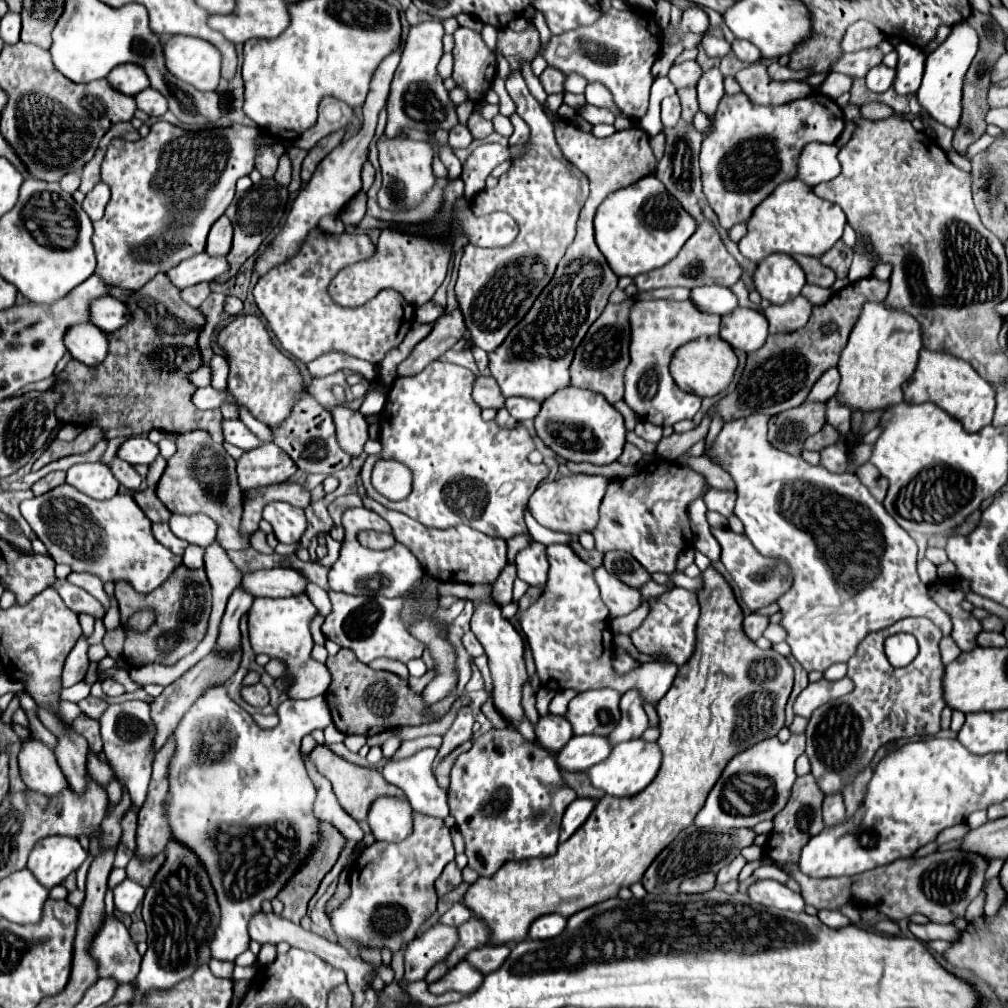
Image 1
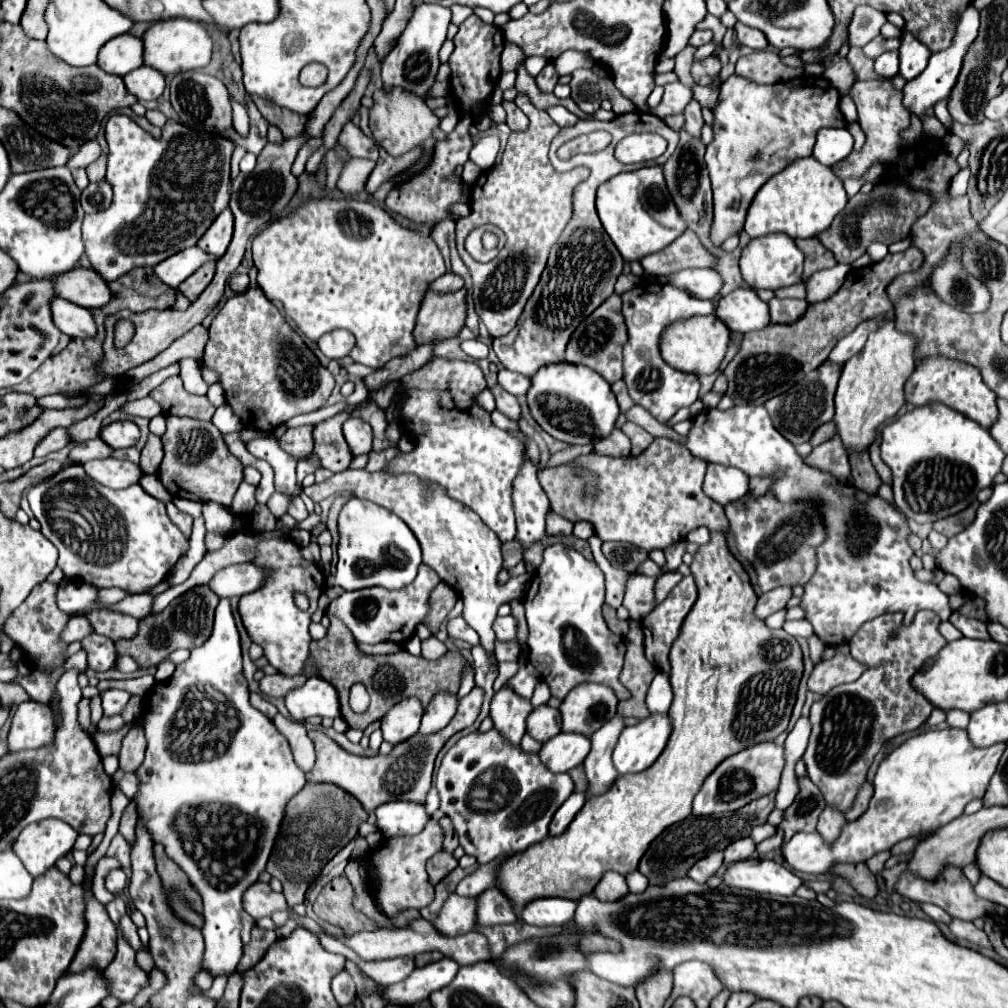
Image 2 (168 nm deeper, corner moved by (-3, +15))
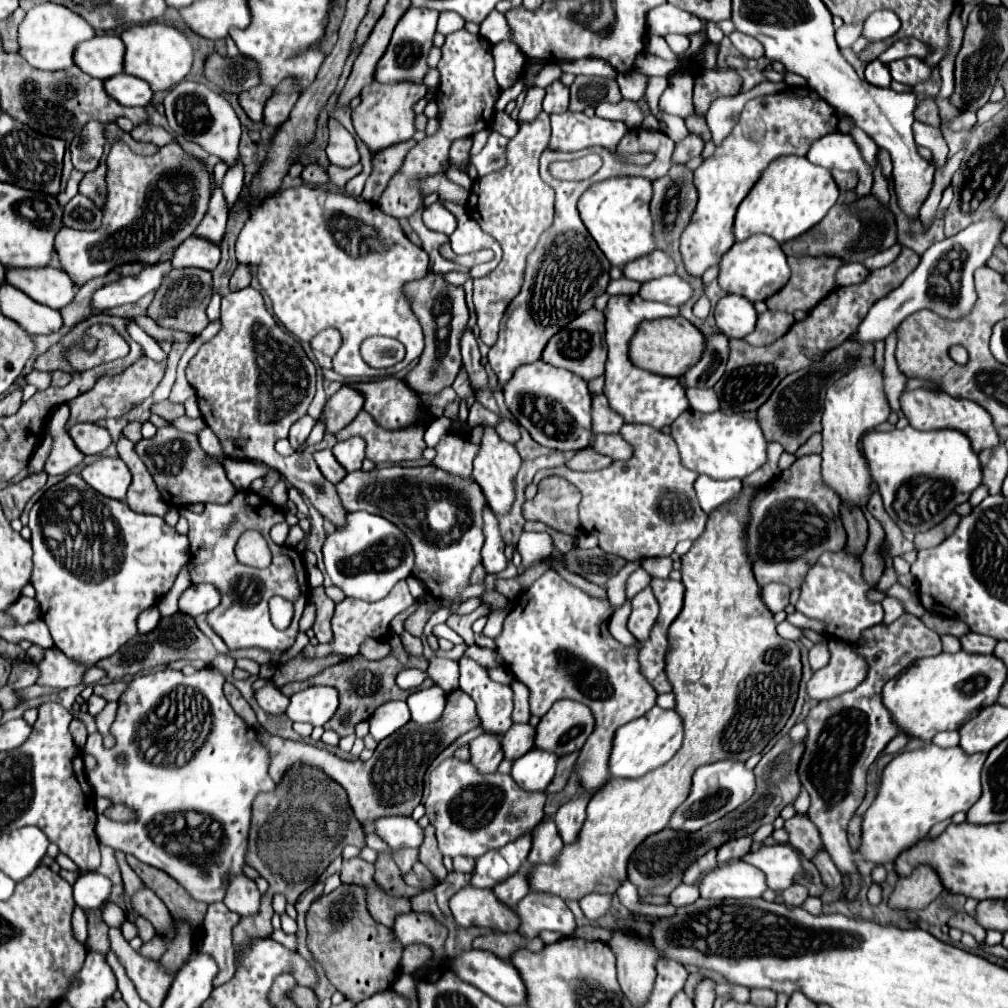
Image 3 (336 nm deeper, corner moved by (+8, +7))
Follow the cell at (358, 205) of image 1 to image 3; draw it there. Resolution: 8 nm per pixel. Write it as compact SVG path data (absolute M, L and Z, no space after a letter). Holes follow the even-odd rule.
M329 164L327 171L330 173L331 183L338 188L344 188L348 180L352 180L356 174L362 172L362 164L356 164L352 168L338 168L336 165Z

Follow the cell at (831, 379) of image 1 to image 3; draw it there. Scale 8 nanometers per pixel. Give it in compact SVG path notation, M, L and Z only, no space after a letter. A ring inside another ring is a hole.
M990 214L976 224L970 224L956 236L944 238L942 242L934 242L922 254L918 268L896 290L892 290L888 296L884 296L870 308L868 316L862 320L852 340L860 344L868 344L868 342L876 344L878 340L884 340L892 330L896 330L906 316L922 308L928 308L948 320L960 320L968 316L968 312L972 312L976 304L972 274L978 266L988 262L994 248L1000 244L1002 232L1004 232L1004 222L998 216Z

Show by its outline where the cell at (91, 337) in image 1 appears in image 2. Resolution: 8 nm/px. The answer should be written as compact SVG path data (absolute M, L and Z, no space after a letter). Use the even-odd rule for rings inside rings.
M55 298L51 302L51 316L53 316L55 326L71 338L95 336L95 320L91 312L83 306L77 306L69 300Z

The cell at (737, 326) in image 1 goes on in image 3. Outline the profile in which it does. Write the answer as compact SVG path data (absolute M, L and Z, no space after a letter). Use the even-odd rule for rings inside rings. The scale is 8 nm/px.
M728 294L716 304L714 316L718 330L728 338L744 338L756 326L756 310L752 302L736 294Z

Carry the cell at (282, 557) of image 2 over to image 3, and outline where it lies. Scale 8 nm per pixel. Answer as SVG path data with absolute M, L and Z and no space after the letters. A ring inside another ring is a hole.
M252 490L236 492L232 502L224 506L206 504L202 514L194 514L182 508L178 512L190 524L188 538L190 538L190 552L192 552L192 558L190 558L192 582L194 584L200 584L200 582L214 584L216 588L220 588L220 594L222 594L220 606L208 614L210 626L226 642L230 650L260 648L264 652L270 652L272 662L278 666L280 658L290 650L290 646L296 640L298 620L308 602L308 582L304 576L304 564L302 564L300 554L290 546L274 544L268 536L270 528L282 522L284 516L278 512L278 508L270 500L256 496L256 492ZM246 530L258 530L266 538L272 550L272 564L268 568L258 570L252 566L244 566L236 560L234 546L240 534L244 534ZM272 596L290 598L294 602L294 620L292 620L292 626L286 630L276 630L274 624L270 622L268 600Z

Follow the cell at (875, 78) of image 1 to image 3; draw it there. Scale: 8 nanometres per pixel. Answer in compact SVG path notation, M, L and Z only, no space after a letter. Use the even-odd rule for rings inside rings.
M872 60L872 62L868 62L868 66L866 66L866 80L868 80L870 84L874 84L874 86L886 88L886 86L890 86L892 76L890 76L890 70L888 70L886 64L882 64L880 60Z

